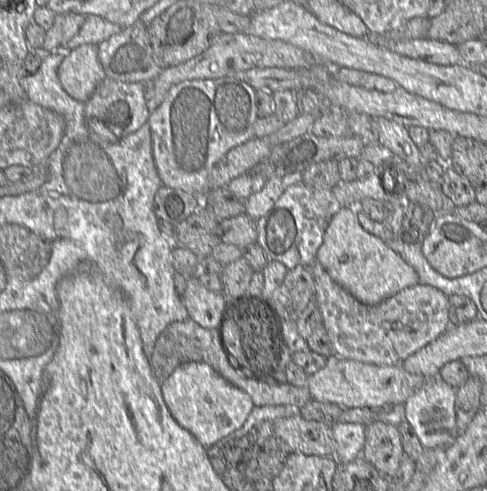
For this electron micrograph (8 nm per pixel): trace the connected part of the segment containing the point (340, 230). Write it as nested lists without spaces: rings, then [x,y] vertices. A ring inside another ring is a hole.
[[[342,207],[330,220],[316,260],[333,281],[366,305],[376,305],[419,283],[417,272],[379,237],[367,232],[350,207]]]

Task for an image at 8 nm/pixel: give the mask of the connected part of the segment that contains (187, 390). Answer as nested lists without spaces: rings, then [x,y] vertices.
[[[190,361],[177,366],[160,388],[171,416],[205,448],[239,429],[254,407],[245,391],[227,382],[205,362]]]

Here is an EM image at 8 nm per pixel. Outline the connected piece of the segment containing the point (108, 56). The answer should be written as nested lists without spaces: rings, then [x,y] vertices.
[[[140,20],[98,44],[98,58],[106,77],[123,82],[151,82],[162,71],[154,56],[147,25]]]

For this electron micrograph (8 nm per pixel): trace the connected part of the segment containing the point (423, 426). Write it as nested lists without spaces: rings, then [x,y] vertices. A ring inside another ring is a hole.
[[[439,375],[427,379],[425,384],[404,403],[405,419],[412,426],[425,449],[449,446],[457,436],[456,389],[448,385]]]

